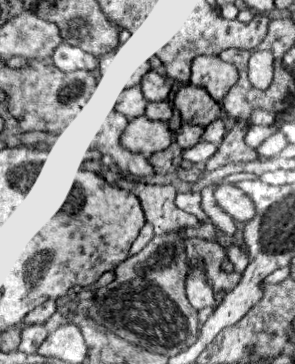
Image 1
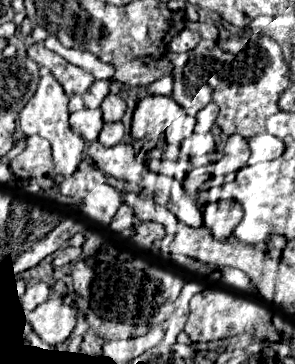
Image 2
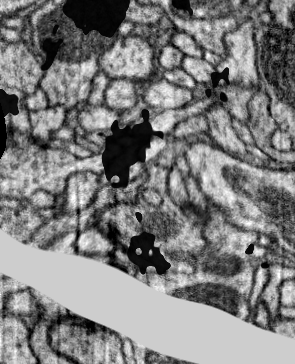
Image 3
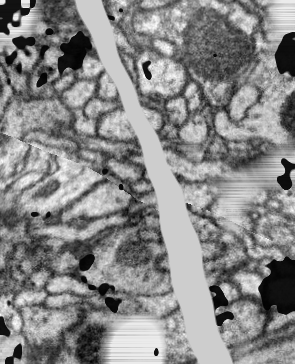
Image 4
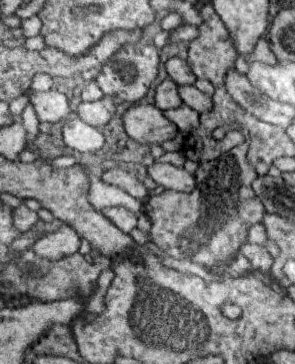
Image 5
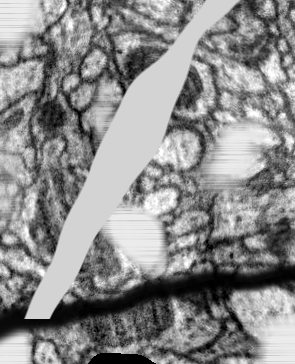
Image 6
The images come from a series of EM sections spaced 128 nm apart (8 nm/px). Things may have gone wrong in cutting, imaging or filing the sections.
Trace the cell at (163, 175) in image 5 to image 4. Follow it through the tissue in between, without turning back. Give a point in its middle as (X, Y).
(108, 198)

